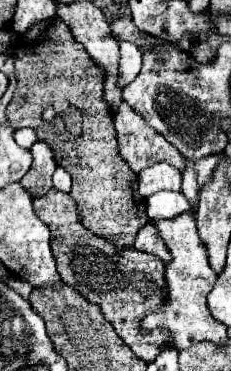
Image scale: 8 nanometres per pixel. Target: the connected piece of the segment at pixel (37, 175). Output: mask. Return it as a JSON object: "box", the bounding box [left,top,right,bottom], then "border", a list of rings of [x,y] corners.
{"box":[21,140,57,196],"border":[[[37,140],[33,146],[31,146],[31,154],[33,154],[33,166],[31,170],[25,174],[25,178],[21,180],[21,186],[33,196],[43,196],[51,190],[51,176],[57,168],[55,164],[55,158],[53,158],[53,150],[43,144],[41,140]]]}

